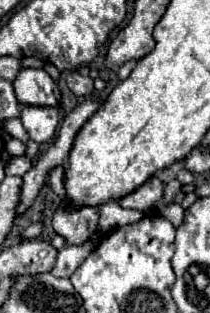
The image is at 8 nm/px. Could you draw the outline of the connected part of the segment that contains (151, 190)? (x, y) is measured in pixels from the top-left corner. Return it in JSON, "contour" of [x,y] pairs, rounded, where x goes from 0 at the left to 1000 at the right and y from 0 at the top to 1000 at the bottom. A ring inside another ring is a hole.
{"contour":[[[714,565],[657,604],[562,636],[562,655],[590,668],[695,674],[695,668],[724,668],[771,636],[771,623],[781,623],[781,585],[752,565]]]}

